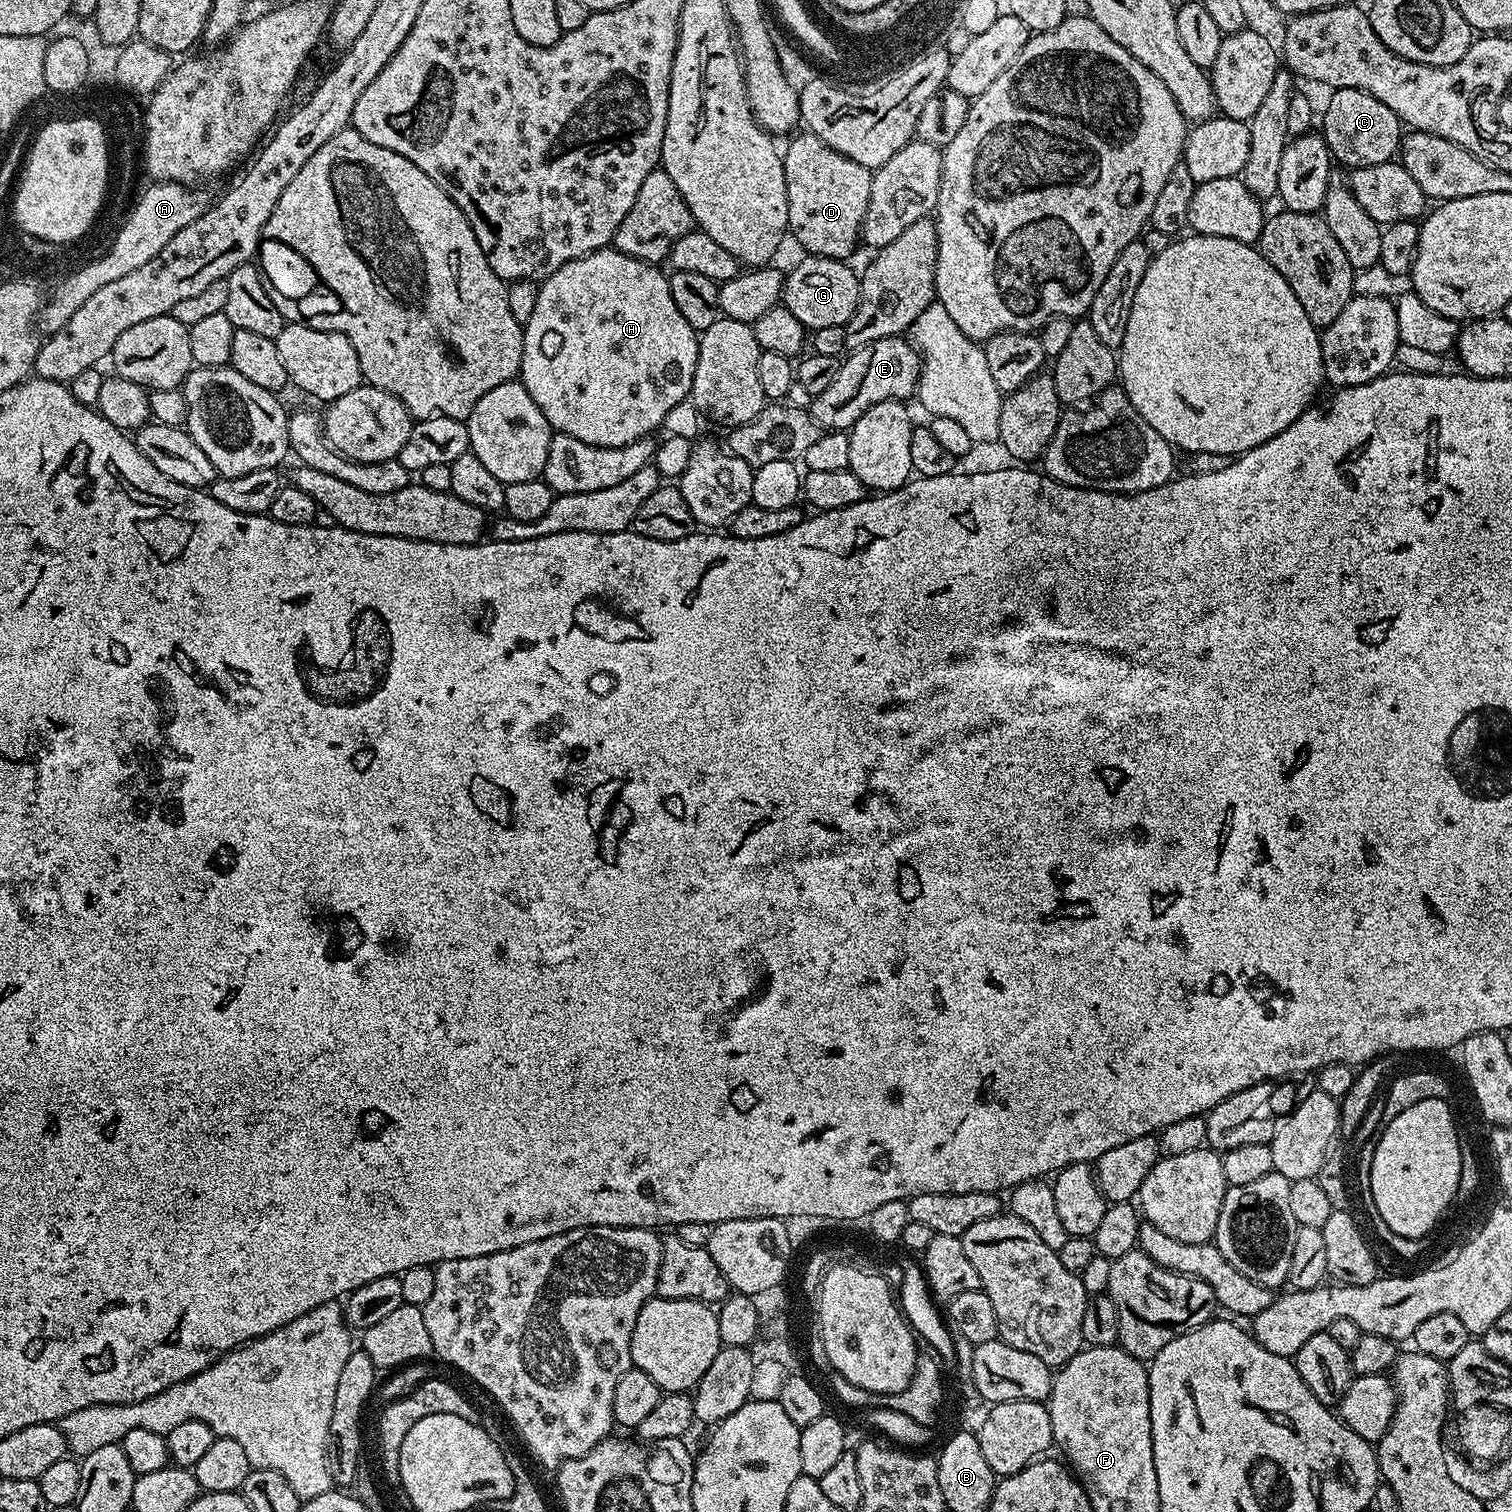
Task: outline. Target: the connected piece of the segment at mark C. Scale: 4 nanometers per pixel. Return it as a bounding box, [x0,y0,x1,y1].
[1322,88,1402,169]

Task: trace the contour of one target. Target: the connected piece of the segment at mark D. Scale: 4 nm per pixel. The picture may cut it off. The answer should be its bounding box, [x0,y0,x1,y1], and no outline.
[783,132,873,261]

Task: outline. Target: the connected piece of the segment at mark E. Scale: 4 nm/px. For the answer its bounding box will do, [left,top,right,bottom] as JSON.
[807,335,920,432]

